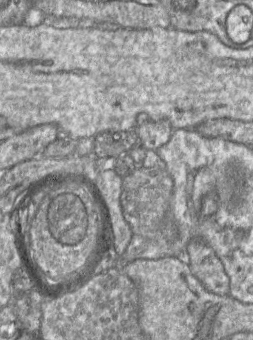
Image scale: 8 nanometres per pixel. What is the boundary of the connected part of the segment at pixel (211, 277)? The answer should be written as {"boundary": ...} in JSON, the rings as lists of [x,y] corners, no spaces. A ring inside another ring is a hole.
{"boundary":[[[199,238],[192,239],[186,247],[184,258],[206,290],[217,295],[229,295],[230,279],[209,245]]]}

